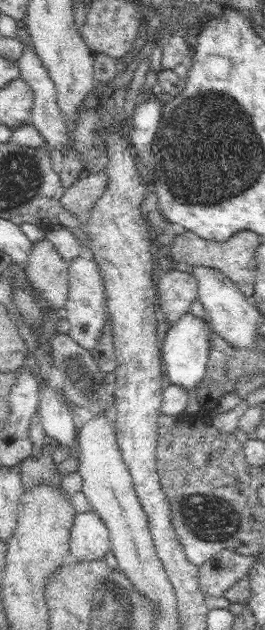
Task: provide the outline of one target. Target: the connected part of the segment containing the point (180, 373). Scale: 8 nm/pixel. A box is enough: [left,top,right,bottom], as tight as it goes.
[162,313,208,393]

